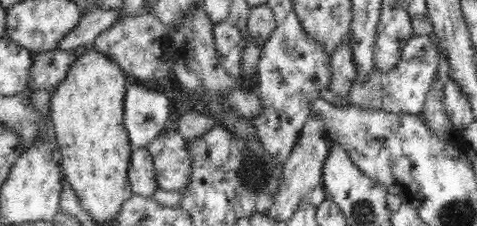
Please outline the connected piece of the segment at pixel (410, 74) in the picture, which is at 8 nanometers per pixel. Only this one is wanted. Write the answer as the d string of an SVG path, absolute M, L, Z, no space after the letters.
M413 35L403 47L399 63L389 73L381 73L375 65L365 79L356 77L349 89L348 101L365 109L383 109L389 113L409 115L421 114L425 99L435 85L437 67L439 52L436 40L433 36Z

